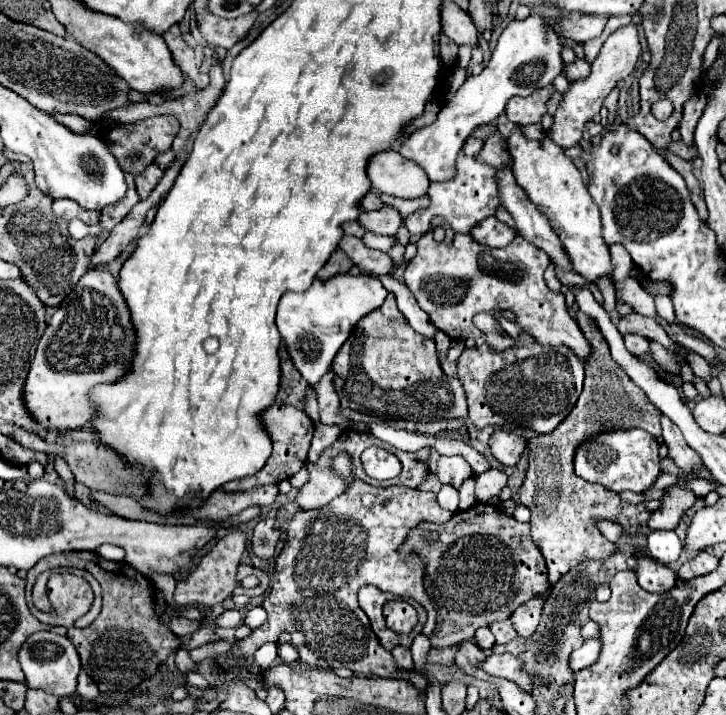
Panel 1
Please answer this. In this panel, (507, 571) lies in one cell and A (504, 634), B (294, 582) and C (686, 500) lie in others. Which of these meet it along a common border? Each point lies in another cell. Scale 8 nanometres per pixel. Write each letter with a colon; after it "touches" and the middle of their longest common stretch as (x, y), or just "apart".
A: touches (497, 620)
B: touches (415, 553)
C: apart

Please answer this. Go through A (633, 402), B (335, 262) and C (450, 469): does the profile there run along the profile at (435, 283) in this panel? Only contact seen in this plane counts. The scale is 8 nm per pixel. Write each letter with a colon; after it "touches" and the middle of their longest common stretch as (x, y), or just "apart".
A: touches (585, 339)
B: apart
C: apart

